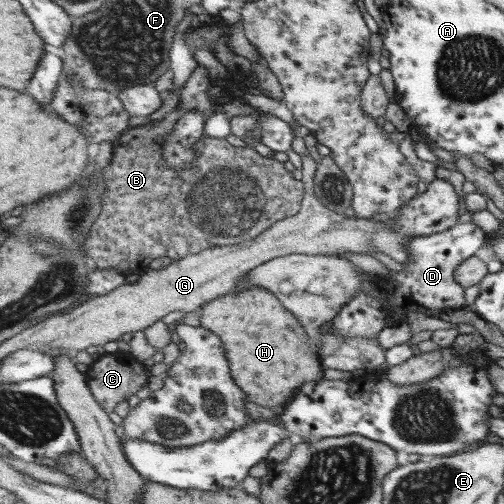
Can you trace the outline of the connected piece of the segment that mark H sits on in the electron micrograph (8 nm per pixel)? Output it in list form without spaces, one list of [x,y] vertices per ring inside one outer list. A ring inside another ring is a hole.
[[[252,286],[242,293],[235,292],[205,304],[202,310],[202,326],[224,338],[234,368],[234,378],[249,394],[251,402],[280,411],[297,395],[303,384],[323,379],[324,367],[314,339],[306,334],[302,328],[302,321],[269,289]]]

